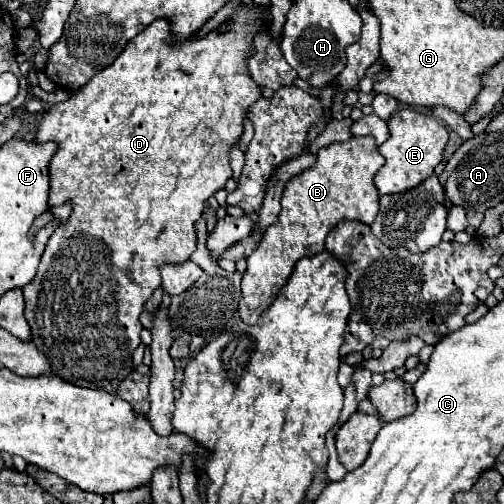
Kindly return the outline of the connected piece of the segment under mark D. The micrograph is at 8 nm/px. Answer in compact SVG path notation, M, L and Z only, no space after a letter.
M240 5L228 21L232 23L232 29L226 35L218 35L216 31L212 31L204 39L190 37L186 41L176 41L176 43L170 37L170 27L168 27L166 19L158 19L158 21L150 23L142 33L138 33L132 41L128 41L128 45L124 47L124 51L118 55L118 59L112 65L108 65L106 69L96 73L84 87L74 91L68 101L52 105L36 131L36 137L34 137L36 143L54 141L58 145L58 149L48 165L48 171L50 171L48 205L56 207L62 203L70 203L72 213L66 223L56 225L54 233L48 239L46 251L42 255L36 279L24 287L24 301L26 301L24 317L30 325L32 343L40 349L40 353L44 353L44 357L48 359L48 363L52 367L52 373L72 385L102 389L106 393L116 393L116 387L132 373L132 369L134 369L132 353L140 345L140 331L142 331L138 317L142 313L144 303L152 297L154 289L158 289L162 283L158 269L164 263L186 263L190 259L190 255L196 251L194 223L202 217L204 201L210 199L218 189L222 189L226 185L226 181L232 177L232 169L228 165L228 151L240 139L240 135L244 131L242 121L246 117L248 107L258 97L262 97L258 85L250 79L250 75L246 71L246 59L250 53L254 53L254 49L252 49L254 33L264 29L268 19L264 19L260 15L260 11L246 9L244 5Z

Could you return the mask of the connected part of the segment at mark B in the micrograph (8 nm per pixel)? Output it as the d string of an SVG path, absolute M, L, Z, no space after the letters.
M352 137L344 143L332 143L330 147L324 147L318 151L318 161L308 171L292 177L282 193L282 211L278 215L278 221L270 225L264 233L264 239L258 243L254 253L248 257L248 269L242 279L242 299L238 315L246 325L256 325L260 313L268 309L268 305L276 299L278 291L288 281L290 273L294 271L294 265L302 257L310 257L324 251L324 239L326 235L344 219L354 219L364 225L372 225L376 213L378 213L378 191L374 187L374 175L384 165L384 157L378 153L378 147L374 145L372 137Z

